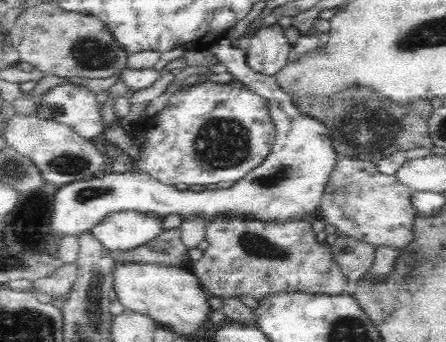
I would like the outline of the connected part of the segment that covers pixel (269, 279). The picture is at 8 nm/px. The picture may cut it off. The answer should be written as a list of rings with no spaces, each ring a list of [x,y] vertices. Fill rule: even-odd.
[[[217,217],[206,223],[204,239],[209,246],[193,263],[193,275],[208,298],[238,298],[243,294],[259,299],[277,290],[333,295],[350,292],[350,283],[335,258],[332,244],[324,241],[305,220],[277,224]]]

